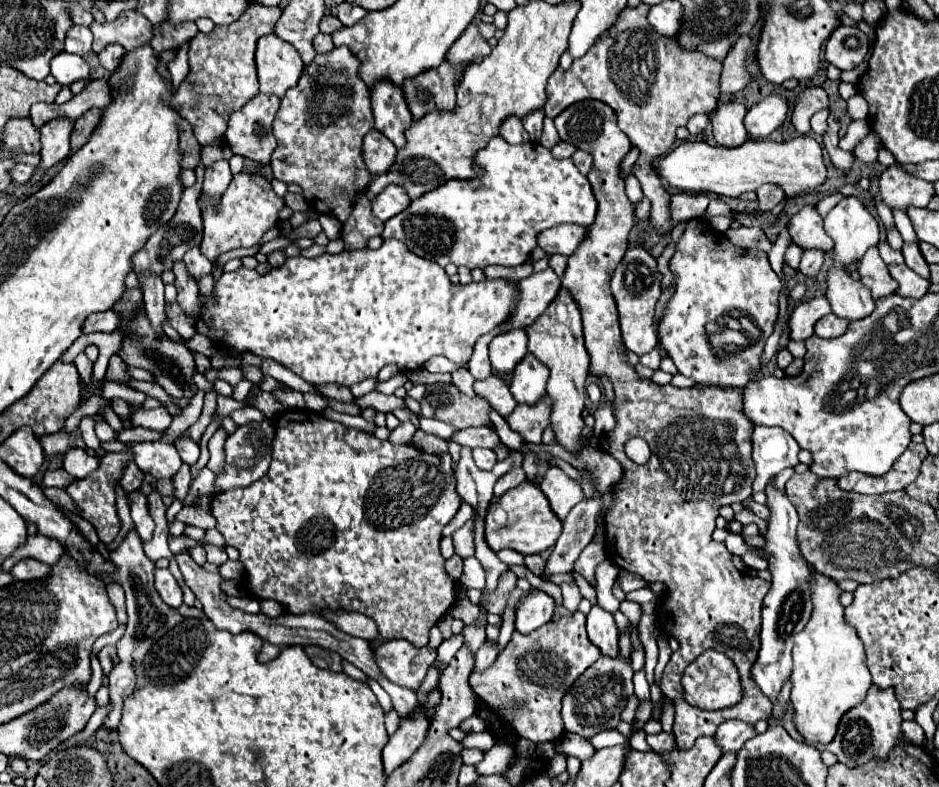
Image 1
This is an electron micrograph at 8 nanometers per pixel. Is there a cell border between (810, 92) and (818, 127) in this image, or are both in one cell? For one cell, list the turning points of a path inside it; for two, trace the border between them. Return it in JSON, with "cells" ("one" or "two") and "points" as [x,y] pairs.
{"cells":"two","points":[[812,131],[810,124],[811,117],[813,117],[814,114],[817,114],[817,111],[829,108]]}

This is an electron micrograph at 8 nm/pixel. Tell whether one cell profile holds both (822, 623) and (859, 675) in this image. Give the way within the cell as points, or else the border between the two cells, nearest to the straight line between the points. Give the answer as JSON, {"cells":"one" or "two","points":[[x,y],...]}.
{"cells":"one","points":[[822,624]]}

